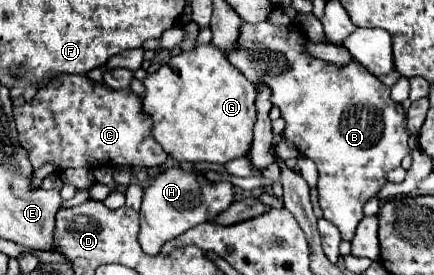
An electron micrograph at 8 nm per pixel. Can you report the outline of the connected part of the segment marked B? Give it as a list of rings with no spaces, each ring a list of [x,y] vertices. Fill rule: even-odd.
[[[271,18],[257,24],[243,20],[237,48],[225,52],[225,56],[249,82],[265,84],[271,90],[271,102],[279,106],[281,118],[287,122],[283,138],[295,144],[301,156],[307,156],[317,164],[317,190],[323,216],[339,228],[343,240],[351,240],[363,218],[365,202],[379,194],[379,190],[387,184],[387,172],[401,166],[401,160],[409,154],[409,130],[403,106],[393,102],[389,88],[359,62],[353,60],[347,66],[335,66],[311,56],[305,50],[305,36],[295,24],[277,26]]]

